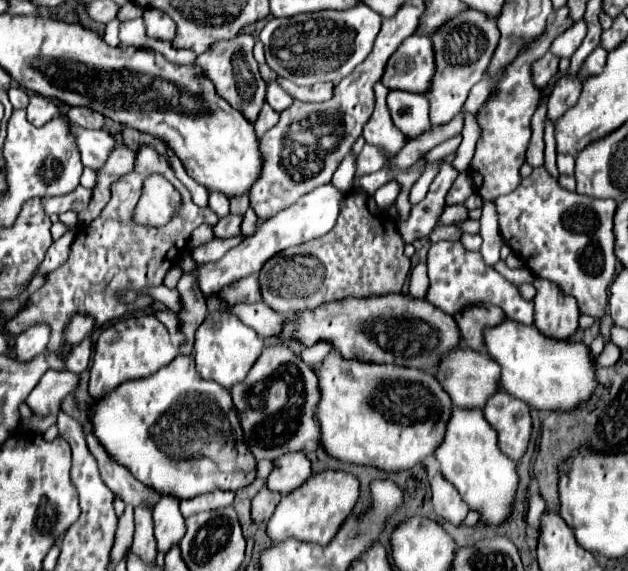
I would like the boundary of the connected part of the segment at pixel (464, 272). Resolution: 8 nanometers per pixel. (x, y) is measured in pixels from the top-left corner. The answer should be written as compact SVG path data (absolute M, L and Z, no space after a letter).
M436 242L428 250L428 278L430 286L426 292L426 300L440 308L442 312L456 314L464 306L476 304L494 304L502 308L508 320L532 326L534 324L534 304L524 300L514 284L502 278L494 268L486 266L480 252L470 252L462 246L462 242Z

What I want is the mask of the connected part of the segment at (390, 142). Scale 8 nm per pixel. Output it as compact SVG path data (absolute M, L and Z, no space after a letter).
M382 82L374 84L374 94L376 94L376 108L370 116L370 120L364 126L362 136L366 138L368 144L376 144L380 148L384 148L388 152L388 156L392 158L398 150L402 150L402 146L408 142L406 136L402 132L398 132L398 128L394 126L390 112L387 106L386 98L388 96L388 88L384 88Z

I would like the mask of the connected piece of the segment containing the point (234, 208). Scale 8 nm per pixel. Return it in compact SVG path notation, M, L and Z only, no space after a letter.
M246 192L244 196L232 196L230 198L230 212L234 214L244 214L246 210L248 210L248 206L250 206L250 194Z

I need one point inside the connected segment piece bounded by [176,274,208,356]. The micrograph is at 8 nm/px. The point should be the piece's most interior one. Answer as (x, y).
(193, 311)

